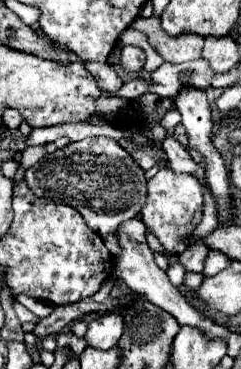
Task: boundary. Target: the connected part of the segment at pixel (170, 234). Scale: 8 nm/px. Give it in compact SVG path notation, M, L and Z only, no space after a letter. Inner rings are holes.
M161 167L159 173L149 179L149 195L147 203L141 209L141 219L145 225L153 231L153 235L159 239L159 243L165 247L169 253L183 253L189 243L191 231L201 223L201 213L203 213L203 185L195 175L177 175L169 171L167 167Z

